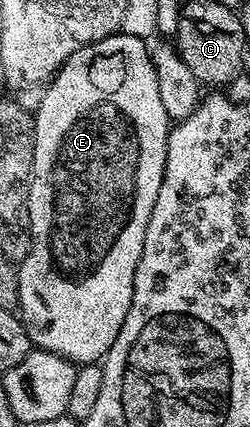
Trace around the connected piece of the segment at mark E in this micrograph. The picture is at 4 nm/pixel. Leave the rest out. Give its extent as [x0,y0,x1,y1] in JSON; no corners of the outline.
[17,32,172,364]

